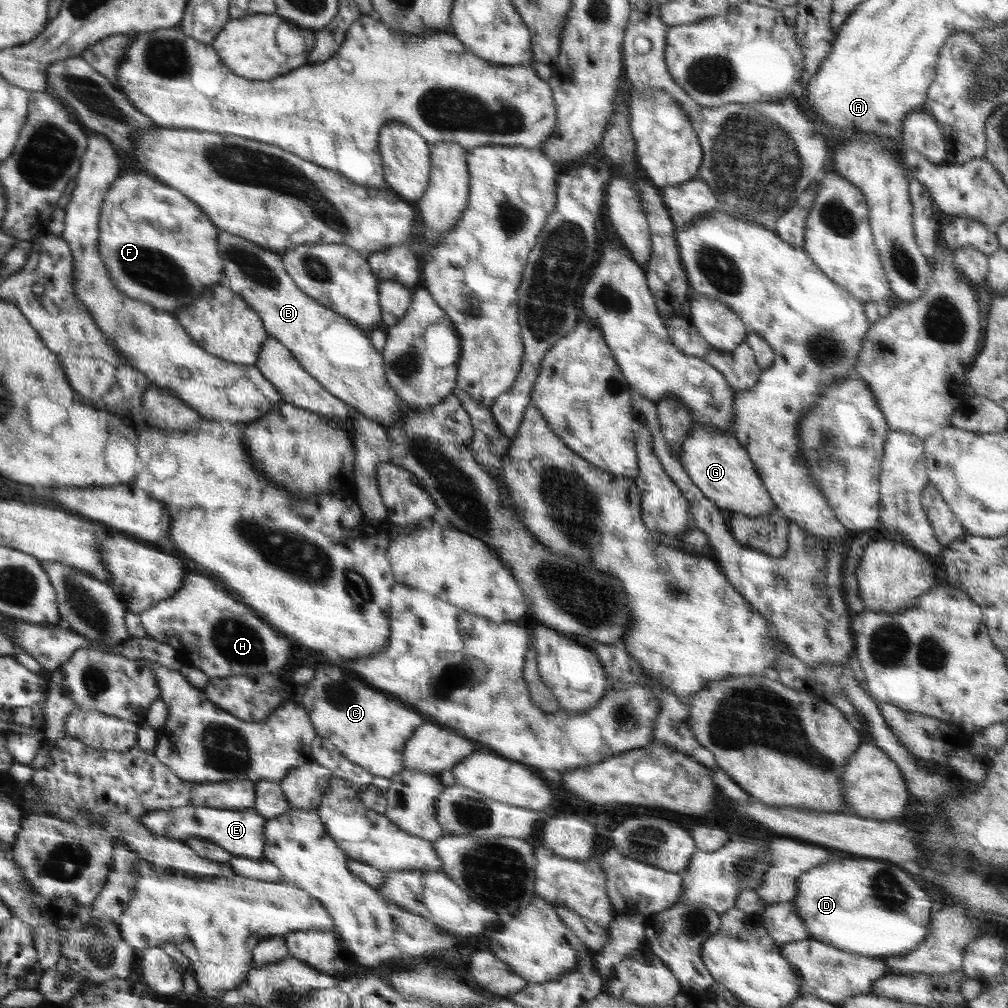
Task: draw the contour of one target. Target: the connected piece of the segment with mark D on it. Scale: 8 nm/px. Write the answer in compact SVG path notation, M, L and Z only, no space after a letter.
M842 860L828 862L798 876L798 894L791 902L807 926L810 937L858 956L908 953L926 938L936 910L928 892L918 884L913 870L891 860Z

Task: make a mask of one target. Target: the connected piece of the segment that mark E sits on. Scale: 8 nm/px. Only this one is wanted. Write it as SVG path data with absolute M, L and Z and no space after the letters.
M186 806L166 811L153 811L140 817L150 831L164 837L185 841L192 837L208 840L235 856L264 858L264 829L266 820L250 809L220 809Z

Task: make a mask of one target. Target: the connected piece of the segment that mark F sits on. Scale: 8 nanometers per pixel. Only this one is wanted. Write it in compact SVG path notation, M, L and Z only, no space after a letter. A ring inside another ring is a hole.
M128 173L114 180L100 214L100 254L110 277L126 297L145 302L158 311L174 314L191 306L206 288L225 284L224 261L218 253L219 228L198 205L179 190L143 173ZM138 187L146 187L170 206L178 230L164 230L160 224L134 224L122 210L122 201L132 199Z

